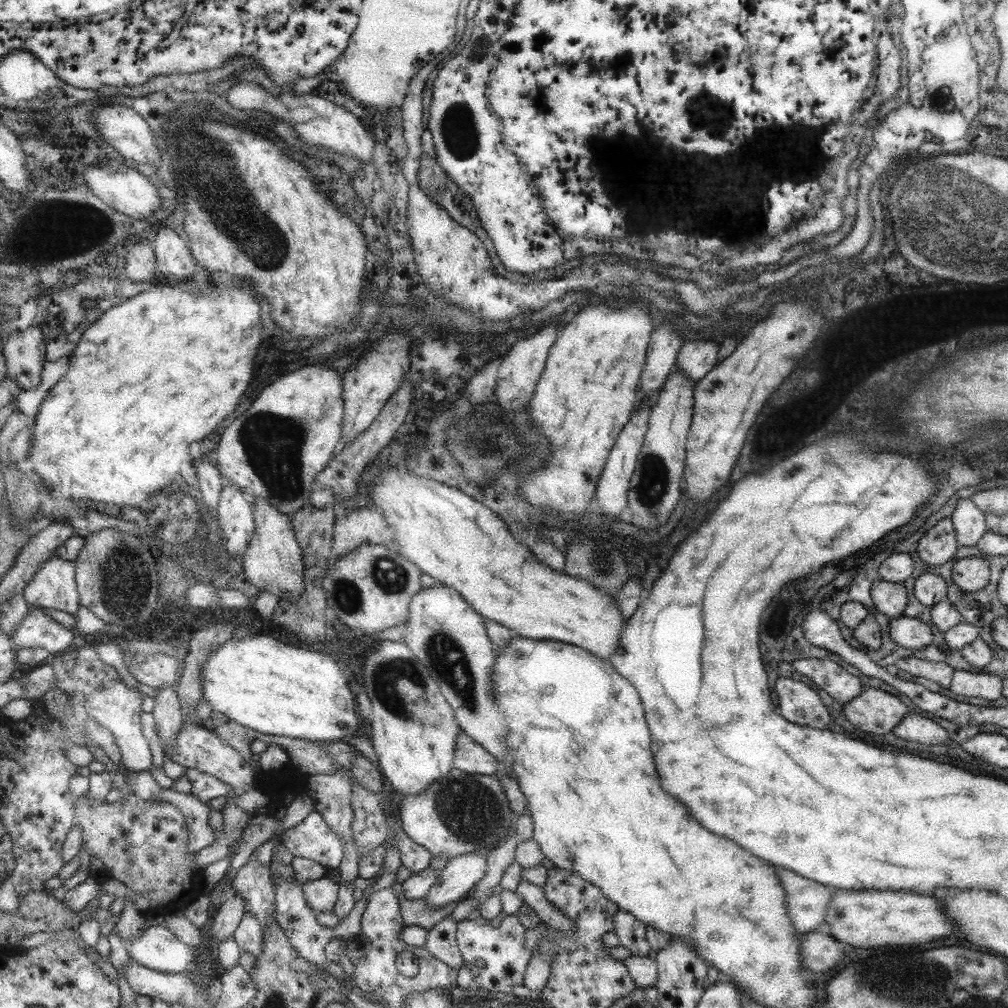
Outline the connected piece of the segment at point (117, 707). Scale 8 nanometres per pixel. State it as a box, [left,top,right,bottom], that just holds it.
[88,681,154,772]

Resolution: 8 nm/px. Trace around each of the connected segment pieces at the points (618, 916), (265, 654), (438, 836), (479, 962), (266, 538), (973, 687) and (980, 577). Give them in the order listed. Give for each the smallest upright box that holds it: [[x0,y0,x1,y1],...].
[[614,911,651,956],[202,633,357,742],[397,768,513,861],[456,915,533,993],[242,498,306,601],[948,670,1002,700],[952,556,989,593]]

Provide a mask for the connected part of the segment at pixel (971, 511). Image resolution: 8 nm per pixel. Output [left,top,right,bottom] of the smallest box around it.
[950,498,986,546]

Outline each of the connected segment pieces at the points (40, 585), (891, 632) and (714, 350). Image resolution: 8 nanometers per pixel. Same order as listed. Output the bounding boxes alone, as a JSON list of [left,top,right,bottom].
[[23,555,82,614],[888,617,933,653],[672,339,719,382]]

